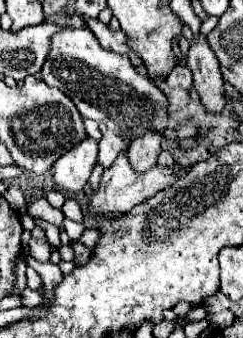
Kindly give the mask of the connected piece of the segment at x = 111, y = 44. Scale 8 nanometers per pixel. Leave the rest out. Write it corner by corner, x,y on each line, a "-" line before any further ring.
86,18
86,22
88,22
88,28
96,34
96,38
100,40
100,46
102,48
106,48
106,50
112,50
112,52
118,52
118,54
122,54
122,50
128,54
128,58
130,58
130,62
136,66
136,68
140,68
140,66
144,66
144,62
140,62
140,56
128,46
128,36
120,30
120,32
112,32
112,30
108,30
106,28
106,24
102,24
100,20
92,20
92,18

